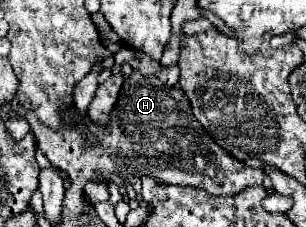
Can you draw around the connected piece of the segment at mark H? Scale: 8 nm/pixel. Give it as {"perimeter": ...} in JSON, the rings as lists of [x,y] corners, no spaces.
{"perimeter":[[[133,70],[123,82],[119,100],[103,128],[89,116],[81,116],[79,126],[67,124],[65,130],[39,126],[35,128],[35,136],[47,160],[65,170],[71,184],[77,186],[85,186],[87,182],[107,184],[111,174],[123,178],[149,176],[163,184],[201,188],[211,196],[233,196],[247,186],[263,182],[263,170],[247,168],[213,142],[193,116],[189,98],[185,98],[181,88],[169,88],[159,78],[143,76],[139,70]]]}

